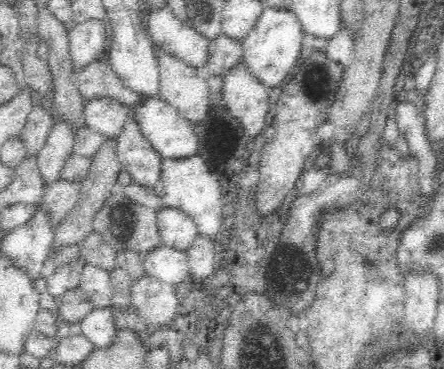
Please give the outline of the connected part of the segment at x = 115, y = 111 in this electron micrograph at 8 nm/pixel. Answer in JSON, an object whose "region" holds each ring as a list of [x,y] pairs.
{"region":[[[115,98],[89,99],[84,106],[86,127],[100,133],[104,139],[118,137],[125,120],[129,118],[127,111],[128,107]]]}

